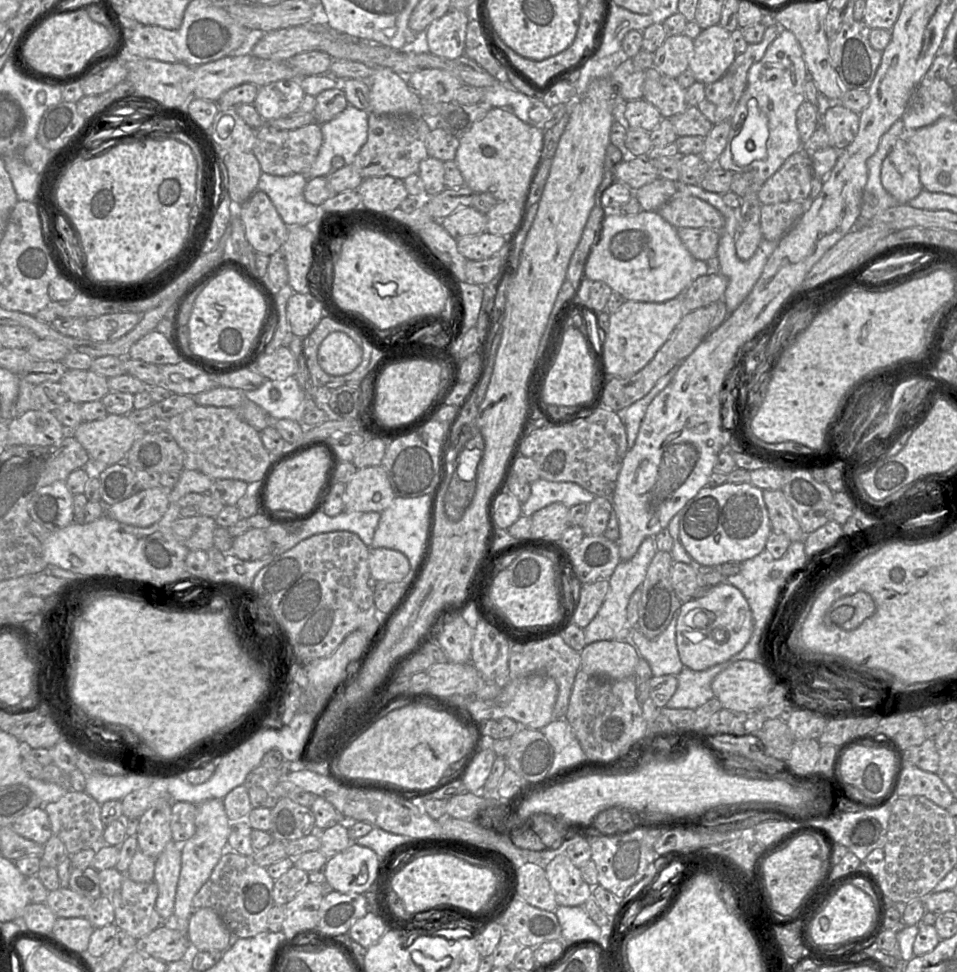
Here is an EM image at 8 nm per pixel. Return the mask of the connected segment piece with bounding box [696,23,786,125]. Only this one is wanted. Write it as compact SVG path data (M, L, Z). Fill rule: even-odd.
M778 23L766 27L760 42L748 43L743 53L736 54L734 61L720 79L705 85L704 99L696 107L713 125L723 121L729 121L733 116L737 104L746 88L749 68L753 63L759 61L763 57L768 45L778 36L781 29L786 28Z

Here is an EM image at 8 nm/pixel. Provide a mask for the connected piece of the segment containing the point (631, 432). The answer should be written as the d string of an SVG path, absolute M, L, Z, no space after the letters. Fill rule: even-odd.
M679 364L674 366L666 375L662 376L647 395L628 406L621 413L626 430L628 449L632 448L636 441L641 422L649 404L670 383L678 369Z

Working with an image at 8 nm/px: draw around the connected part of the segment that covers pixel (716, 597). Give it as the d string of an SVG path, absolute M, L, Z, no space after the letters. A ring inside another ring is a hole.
M724 578L706 596L682 603L676 625L680 660L685 667L695 671L703 671L725 662L746 646L753 629L753 616L746 598Z

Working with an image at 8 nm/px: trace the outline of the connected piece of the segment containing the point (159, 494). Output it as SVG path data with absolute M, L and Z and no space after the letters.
M160 486L143 489L110 507L106 507L105 514L124 524L149 527L162 518L168 506L168 490Z

